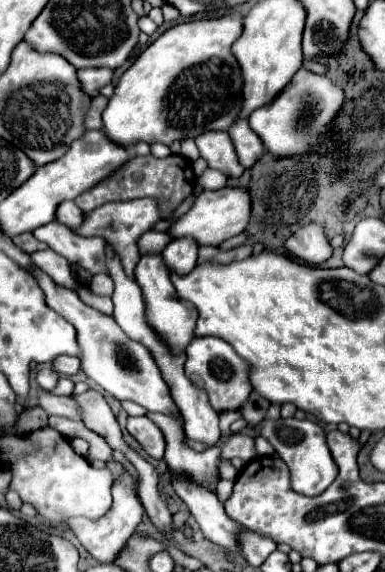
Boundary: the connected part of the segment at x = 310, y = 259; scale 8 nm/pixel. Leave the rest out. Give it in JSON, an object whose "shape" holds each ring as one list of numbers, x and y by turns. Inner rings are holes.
{"shape":[[305,225,305,229,297,231,293,237,285,241,285,249,291,257,299,259,305,265,317,267,323,261,327,261,333,253,329,239,325,237,323,229,319,225]]}

